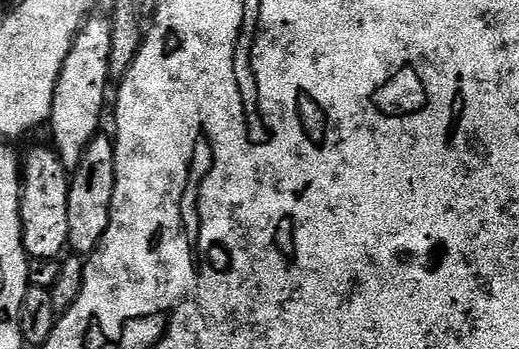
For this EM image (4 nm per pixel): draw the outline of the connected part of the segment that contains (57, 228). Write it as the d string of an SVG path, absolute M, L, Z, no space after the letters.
M52 146L33 147L23 155L21 236L25 253L32 259L57 259L66 254L69 245L67 197L70 178L71 172L65 168Z

